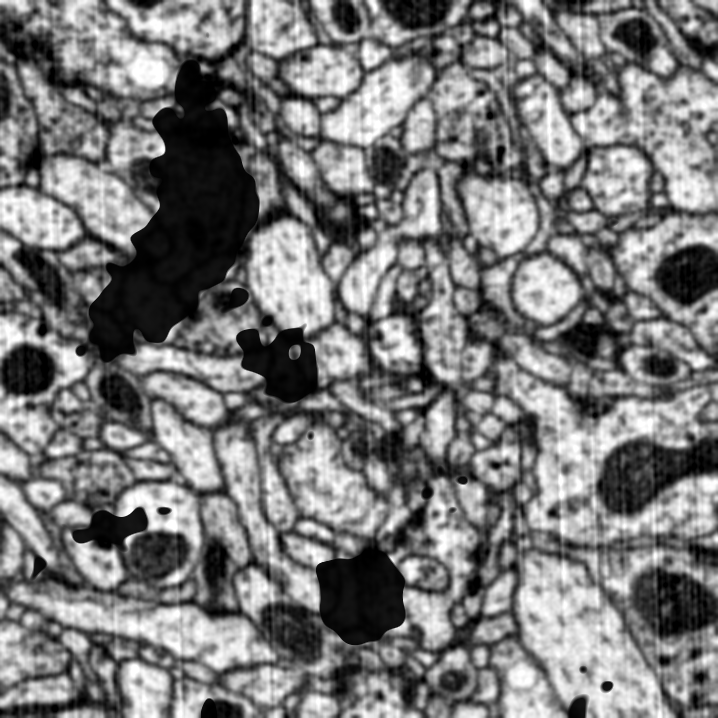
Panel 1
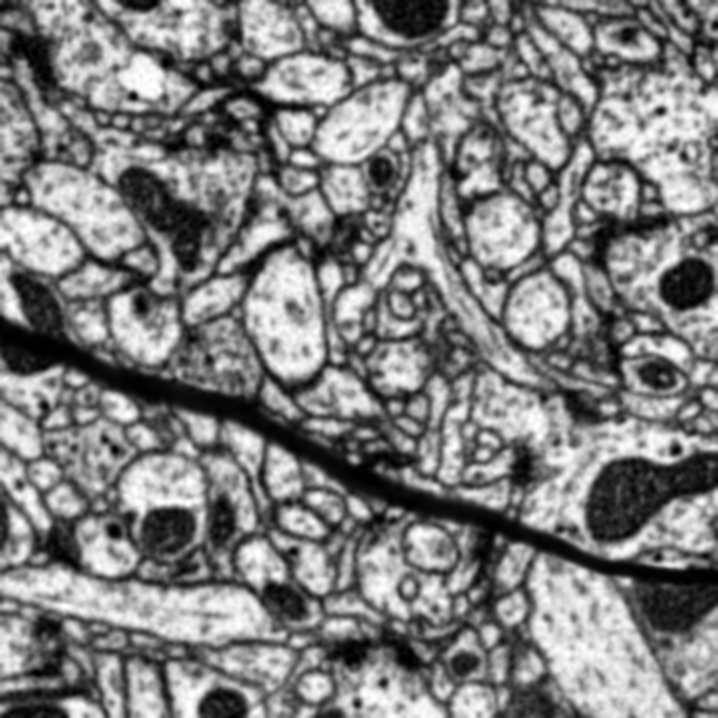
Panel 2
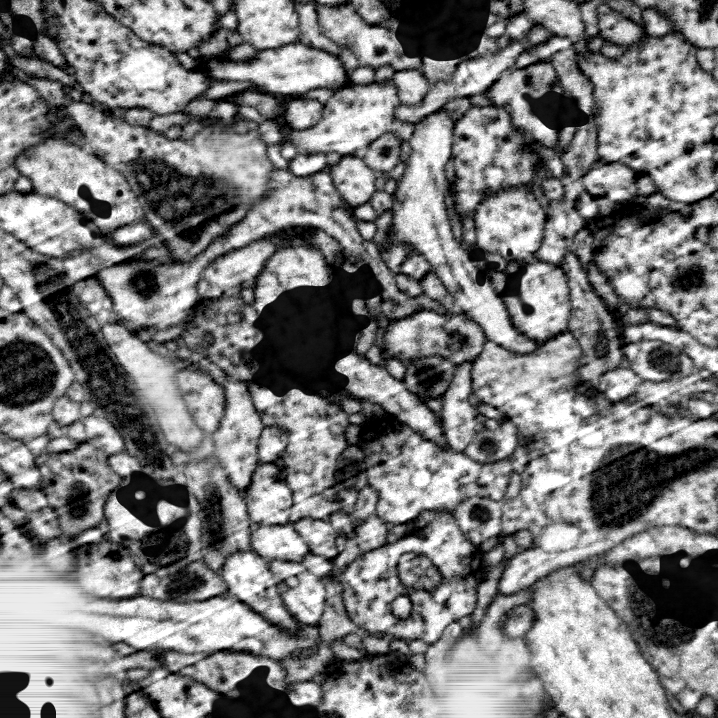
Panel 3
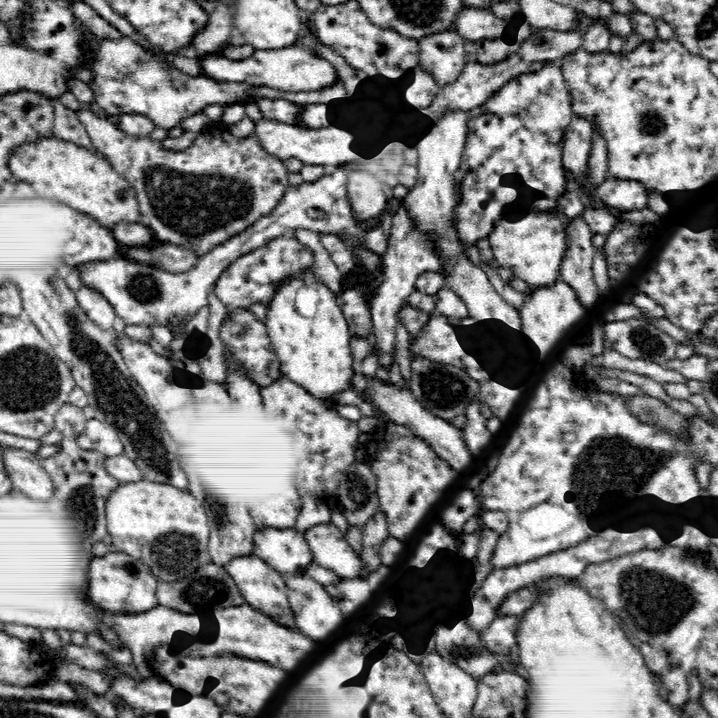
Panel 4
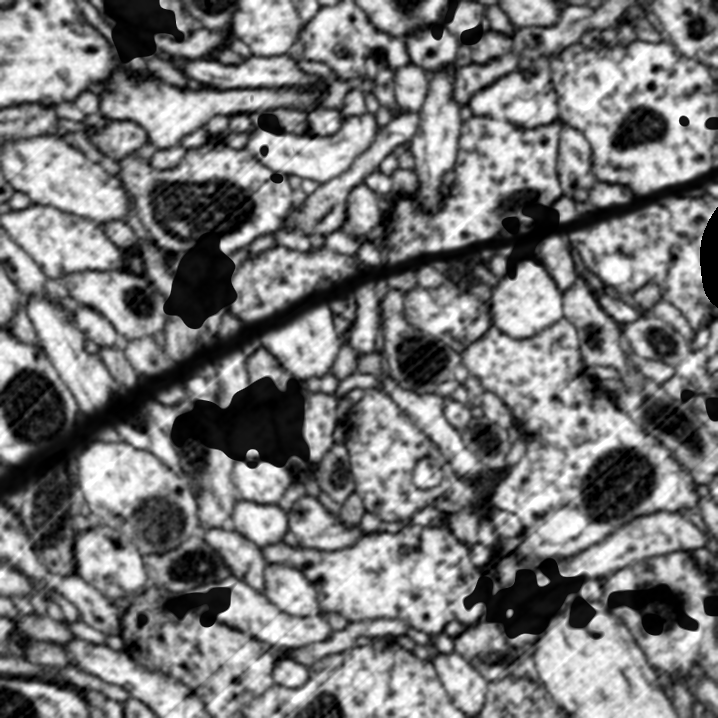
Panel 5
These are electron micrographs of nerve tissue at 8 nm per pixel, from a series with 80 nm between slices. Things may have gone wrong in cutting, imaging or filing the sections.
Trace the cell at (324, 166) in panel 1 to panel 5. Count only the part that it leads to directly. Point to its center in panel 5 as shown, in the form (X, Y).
(363, 214)

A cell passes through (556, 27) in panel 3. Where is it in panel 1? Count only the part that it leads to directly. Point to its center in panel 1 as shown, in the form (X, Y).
(583, 30)

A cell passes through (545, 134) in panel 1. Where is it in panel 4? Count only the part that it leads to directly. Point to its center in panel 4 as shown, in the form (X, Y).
(543, 102)

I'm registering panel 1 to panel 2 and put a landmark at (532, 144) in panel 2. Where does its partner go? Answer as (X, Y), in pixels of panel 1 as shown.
(535, 135)

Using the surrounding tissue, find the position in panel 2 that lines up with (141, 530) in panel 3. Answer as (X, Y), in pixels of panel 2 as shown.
(147, 509)

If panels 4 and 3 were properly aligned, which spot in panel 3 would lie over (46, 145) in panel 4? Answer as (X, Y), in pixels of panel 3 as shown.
(42, 142)

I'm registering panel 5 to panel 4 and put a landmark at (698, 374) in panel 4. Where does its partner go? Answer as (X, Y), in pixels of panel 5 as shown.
(709, 377)

